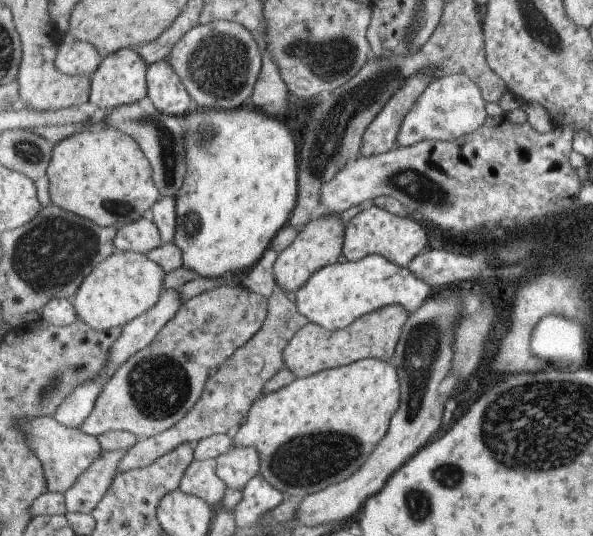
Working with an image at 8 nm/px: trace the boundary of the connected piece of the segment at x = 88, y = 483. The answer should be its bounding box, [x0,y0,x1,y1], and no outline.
[67,452,127,514]

